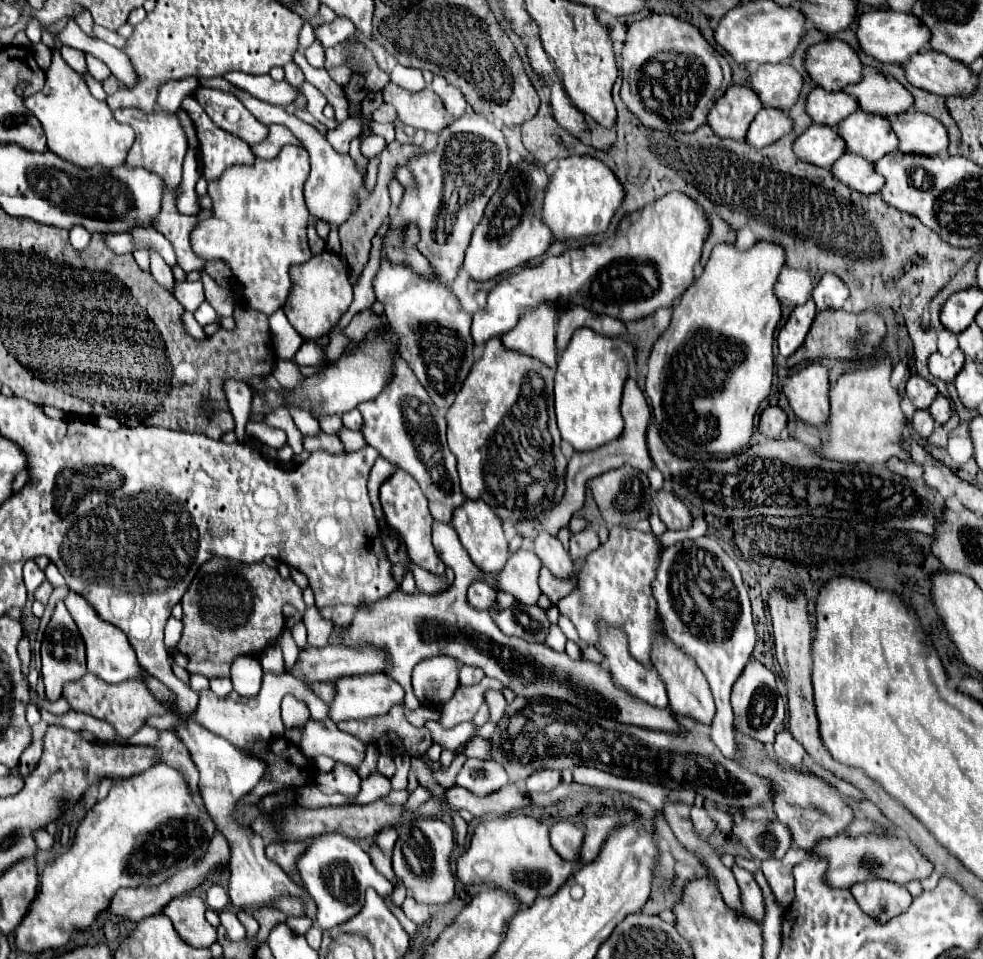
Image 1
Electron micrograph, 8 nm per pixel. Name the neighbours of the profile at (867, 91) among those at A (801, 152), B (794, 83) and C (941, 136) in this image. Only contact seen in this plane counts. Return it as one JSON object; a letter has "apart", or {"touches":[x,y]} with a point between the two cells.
{"A":"apart","B":"apart","C":{"touches":[901,112]}}

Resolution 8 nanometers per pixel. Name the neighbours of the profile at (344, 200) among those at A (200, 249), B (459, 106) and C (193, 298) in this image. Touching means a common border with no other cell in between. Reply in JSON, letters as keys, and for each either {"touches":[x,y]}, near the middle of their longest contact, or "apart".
{"A":{"touches":[304,182]},"B":"apart","C":"apart"}

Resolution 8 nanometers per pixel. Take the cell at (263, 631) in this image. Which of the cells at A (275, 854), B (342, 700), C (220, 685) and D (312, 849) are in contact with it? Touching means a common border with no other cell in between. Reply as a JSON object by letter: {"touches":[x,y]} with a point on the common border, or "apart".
{"A":"apart","B":"apart","C":{"touches":[218,676]},"D":"apart"}

